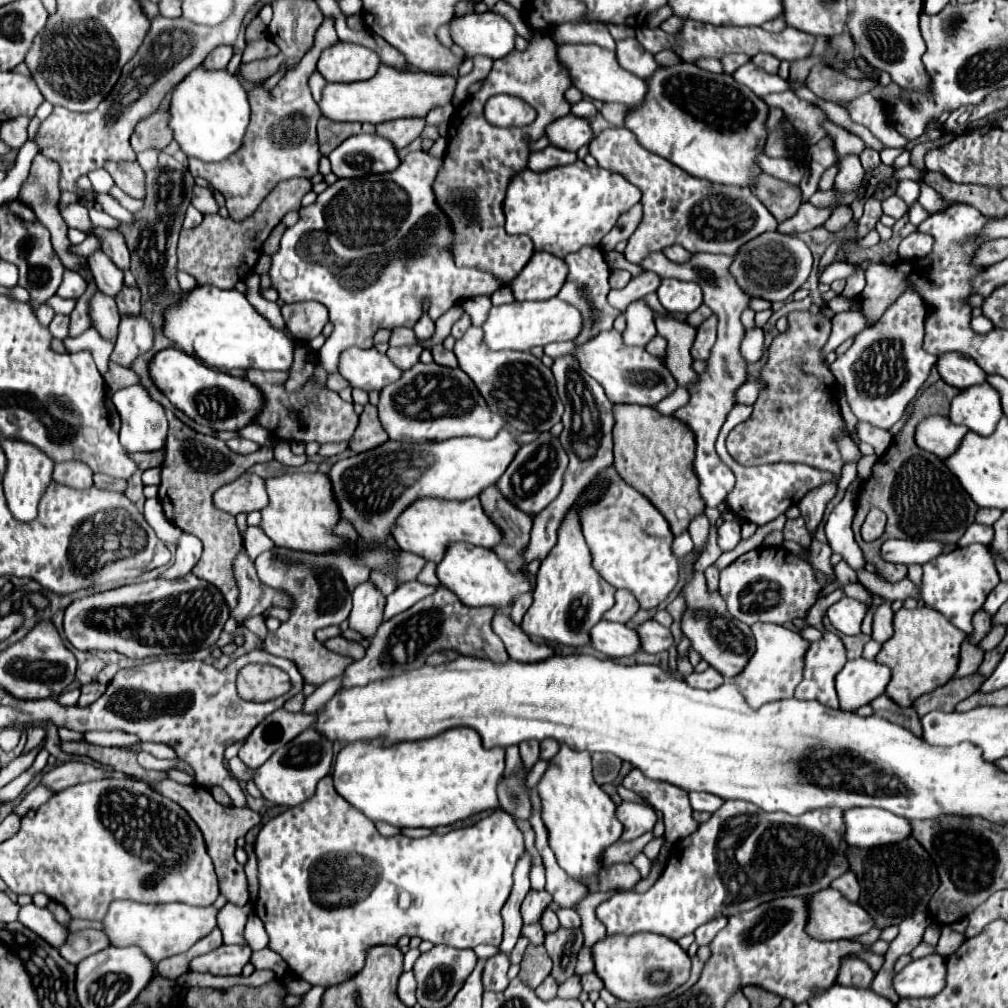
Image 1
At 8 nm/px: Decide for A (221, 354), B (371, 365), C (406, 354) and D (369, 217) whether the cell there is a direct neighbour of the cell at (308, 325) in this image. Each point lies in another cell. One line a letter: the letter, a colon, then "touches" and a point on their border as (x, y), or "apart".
A: touches (292, 335)
B: apart
C: apart
D: touches (311, 300)

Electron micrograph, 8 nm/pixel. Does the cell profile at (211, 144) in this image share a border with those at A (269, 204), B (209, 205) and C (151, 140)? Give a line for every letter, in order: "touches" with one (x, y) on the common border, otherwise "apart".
A: apart
B: apart
C: touches (169, 121)

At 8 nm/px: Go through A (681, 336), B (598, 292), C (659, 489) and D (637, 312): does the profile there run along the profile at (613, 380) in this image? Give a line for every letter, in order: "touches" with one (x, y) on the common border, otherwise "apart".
A: touches (670, 371)
B: touches (592, 338)
C: touches (633, 403)
D: touches (630, 345)

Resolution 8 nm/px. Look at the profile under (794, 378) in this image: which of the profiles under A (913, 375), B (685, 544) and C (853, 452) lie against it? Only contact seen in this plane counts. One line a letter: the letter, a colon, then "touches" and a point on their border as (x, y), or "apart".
A: touches (834, 377)
B: apart
C: touches (839, 447)

